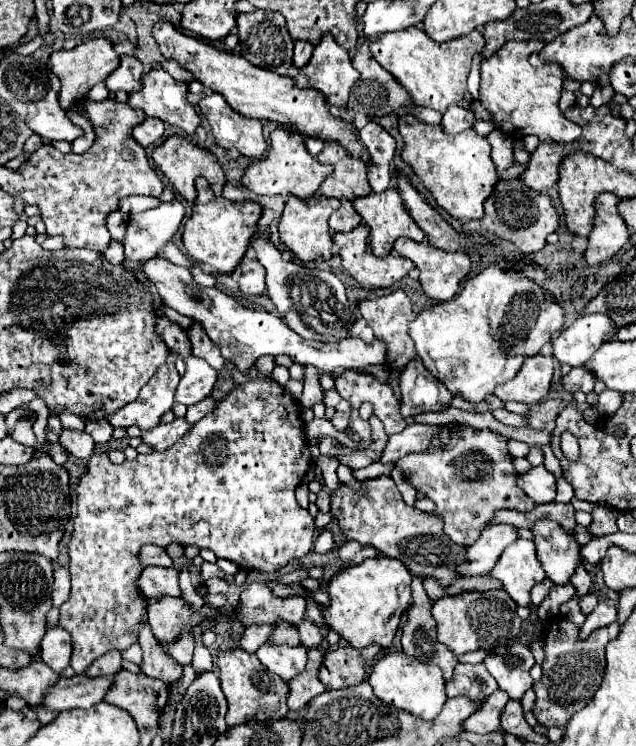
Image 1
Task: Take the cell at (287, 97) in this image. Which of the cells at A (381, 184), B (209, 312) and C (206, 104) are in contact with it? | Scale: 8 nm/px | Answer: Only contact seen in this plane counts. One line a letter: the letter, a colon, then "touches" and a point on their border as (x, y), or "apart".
A: touches (361, 143)
B: apart
C: touches (232, 107)

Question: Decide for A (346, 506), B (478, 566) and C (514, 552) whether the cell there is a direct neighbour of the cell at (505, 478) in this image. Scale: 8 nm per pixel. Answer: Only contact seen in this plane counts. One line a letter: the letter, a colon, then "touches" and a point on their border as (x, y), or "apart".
A: touches (445, 533)
B: touches (477, 537)
C: apart

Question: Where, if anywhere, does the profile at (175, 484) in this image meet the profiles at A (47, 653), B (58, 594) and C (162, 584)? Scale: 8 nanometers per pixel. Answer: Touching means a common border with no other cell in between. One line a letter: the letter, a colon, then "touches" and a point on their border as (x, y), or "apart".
A: touches (70, 641)
B: touches (70, 588)
C: touches (138, 578)

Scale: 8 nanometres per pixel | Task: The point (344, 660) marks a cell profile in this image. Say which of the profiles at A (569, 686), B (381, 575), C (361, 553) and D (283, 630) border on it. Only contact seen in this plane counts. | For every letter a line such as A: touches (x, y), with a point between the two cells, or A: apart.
A: apart
B: touches (366, 646)
C: apart
D: apart

